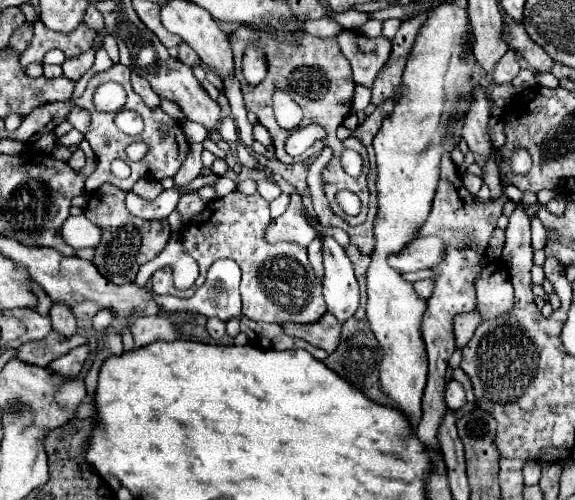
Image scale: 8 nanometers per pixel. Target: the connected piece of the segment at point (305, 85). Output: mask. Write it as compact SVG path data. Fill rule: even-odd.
M242 25L242 27L236 29L234 35L232 35L232 51L234 51L236 79L242 83L242 93L244 93L246 109L252 111L252 113L258 117L258 121L270 131L270 135L272 135L272 139L274 139L276 155L278 155L278 159L280 159L282 163L306 161L310 155L318 155L318 153L324 149L324 145L332 147L334 159L332 159L332 163L328 165L326 175L324 175L324 177L326 177L326 179L324 179L324 183L326 183L326 185L324 185L324 191L326 191L326 195L328 195L328 199L330 199L332 211L334 211L338 217L342 217L344 221L348 221L350 225L360 225L360 223L364 223L364 221L366 221L366 215L368 215L368 199L370 199L368 181L366 181L368 171L370 171L368 153L366 153L366 147L364 147L356 137L348 137L348 139L344 139L344 141L340 141L340 139L336 137L338 125L340 125L340 123L346 119L346 115L352 111L352 95L354 95L354 85L356 85L354 79L352 79L352 71L350 71L350 67L348 67L348 61L344 59L342 51L340 51L340 47L338 47L338 43L336 43L336 39L334 39L334 37L330 37L330 39L318 39L318 37L308 35L308 33L300 33L300 35L296 37L294 43L288 43L288 41L280 41L272 31L266 31L266 29L264 29L262 35L258 35L258 37L256 37L256 33L258 33L258 29L254 29L254 27L250 27L250 25ZM250 39L258 39L260 45L262 45L264 51L266 51L266 57L268 57L268 75L266 75L266 79L264 79L260 85L256 85L256 87L248 85L248 83L244 81L242 67L240 67L242 55L244 55L244 47L246 47L246 43L248 43ZM278 87L280 87L280 89L286 89L288 93L292 93L292 99L304 109L304 119L302 119L302 123L298 125L298 129L302 129L302 127L306 127L306 125L310 125L310 123L316 123L316 125L322 125L324 131L326 131L326 137L324 137L322 141L314 143L314 145L312 145L306 153L302 153L300 157L290 157L290 155L284 151L284 141L286 141L286 139L290 137L290 133L296 131L296 129L288 129L288 131L286 131L286 129L278 127L278 123L276 123L276 119L274 119L274 113L272 113L272 91L278 89ZM344 149L354 149L354 151L358 151L358 153L362 155L362 159L364 159L364 171L362 171L360 177L350 177L350 175L342 169L342 165L340 165L340 155L342 155ZM342 189L348 189L348 191L354 191L354 193L360 195L360 199L362 199L362 211L360 211L356 217L350 217L348 213L344 213L344 211L340 209L340 205L338 205L338 201L336 201L336 193L342 191Z

